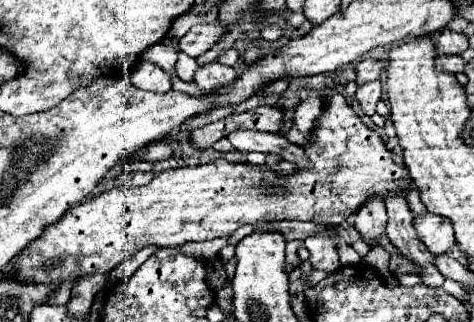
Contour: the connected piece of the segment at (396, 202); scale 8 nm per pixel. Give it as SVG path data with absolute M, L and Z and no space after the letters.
M387 194L385 204L387 204L387 214L389 214L387 236L393 242L393 246L425 268L425 274L423 274L425 286L441 286L445 278L433 266L431 252L425 248L425 244L421 244L421 240L415 234L413 216L405 200L405 194Z

